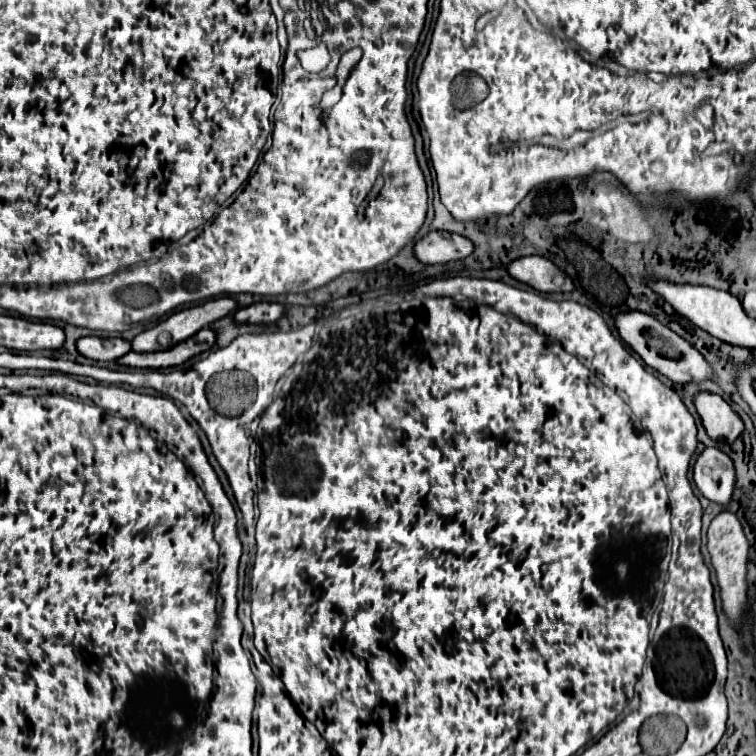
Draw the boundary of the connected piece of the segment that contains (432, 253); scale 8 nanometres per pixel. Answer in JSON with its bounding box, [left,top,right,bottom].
[413,231,473,265]

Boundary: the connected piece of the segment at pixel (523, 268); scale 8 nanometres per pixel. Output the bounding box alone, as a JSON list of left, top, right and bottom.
[507,257,573,293]

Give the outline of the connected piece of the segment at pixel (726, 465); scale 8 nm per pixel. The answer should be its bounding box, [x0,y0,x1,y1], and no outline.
[693,447,735,505]

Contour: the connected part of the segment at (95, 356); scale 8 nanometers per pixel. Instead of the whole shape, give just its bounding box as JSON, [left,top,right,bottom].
[77,337,131,361]

